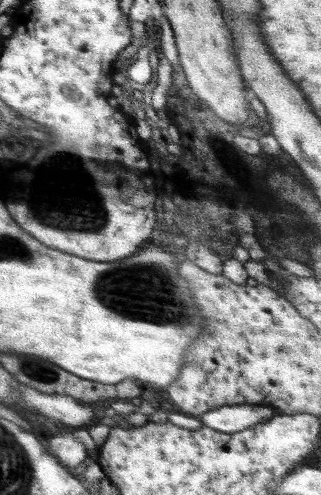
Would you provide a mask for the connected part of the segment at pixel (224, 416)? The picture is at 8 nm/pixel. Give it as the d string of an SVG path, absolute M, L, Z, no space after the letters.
M259 405L222 406L221 408L213 408L209 412L198 416L198 420L203 426L218 428L218 432L234 433L273 418L275 416L274 411L272 407L260 407Z

